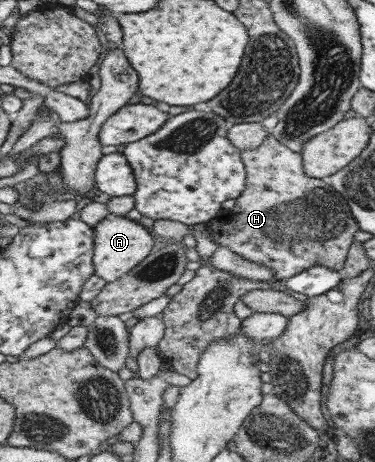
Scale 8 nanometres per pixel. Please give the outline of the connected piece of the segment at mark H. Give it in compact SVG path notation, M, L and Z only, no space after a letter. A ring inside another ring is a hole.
M270 133L255 148L241 151L241 158L242 164L246 166L245 191L235 198L232 209L207 223L213 242L217 246L229 248L249 261L271 268L275 271L273 280L287 279L313 266L327 267L339 272L353 243L353 234L358 230L344 197L325 179L307 177L303 173L301 154L275 141Z

